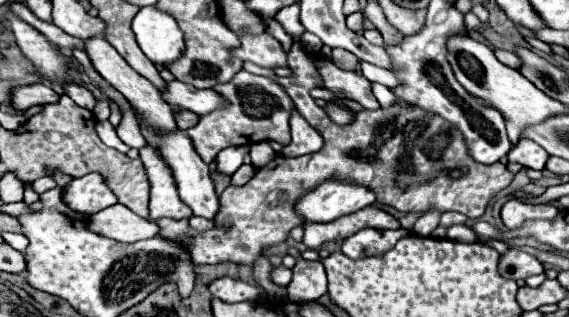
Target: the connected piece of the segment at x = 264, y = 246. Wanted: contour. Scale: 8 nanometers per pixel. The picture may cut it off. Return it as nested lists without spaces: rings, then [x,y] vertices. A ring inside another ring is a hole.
[[[295,41],[291,47],[289,67],[293,71],[291,77],[277,77],[275,81],[285,87],[289,97],[293,99],[297,111],[305,121],[325,137],[325,145],[317,153],[301,155],[301,157],[283,157],[277,155],[271,163],[261,167],[255,177],[243,185],[229,185],[223,191],[223,217],[215,219],[215,227],[205,233],[197,233],[189,227],[187,219],[183,221],[161,221],[161,235],[167,239],[179,239],[189,251],[195,265],[203,263],[223,263],[233,261],[237,265],[253,265],[257,275],[257,283],[269,293],[271,299],[287,299],[287,287],[279,287],[271,283],[273,265],[269,257],[263,253],[273,245],[287,241],[287,233],[295,225],[303,225],[305,219],[297,215],[295,203],[319,181],[327,179],[351,179],[351,183],[361,183],[375,191],[377,201],[383,205],[391,205],[397,211],[413,211],[421,213],[421,217],[413,227],[417,235],[431,235],[437,227],[441,213],[459,211],[469,219],[479,219],[485,213],[487,203],[505,189],[513,173],[507,171],[503,163],[493,163],[491,167],[483,163],[475,163],[465,149],[463,135],[455,131],[453,125],[443,121],[435,113],[421,111],[415,105],[399,101],[389,109],[377,111],[359,111],[355,121],[349,125],[333,123],[327,113],[313,101],[311,89],[321,83],[319,71],[313,65],[313,57],[303,47],[301,41]]]

